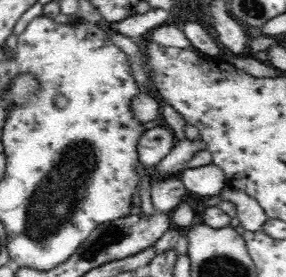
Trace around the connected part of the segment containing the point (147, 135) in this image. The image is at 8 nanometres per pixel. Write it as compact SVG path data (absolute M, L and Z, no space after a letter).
M162 125L147 130L140 138L136 147L141 163L155 166L170 150L175 147L176 139L168 127Z

